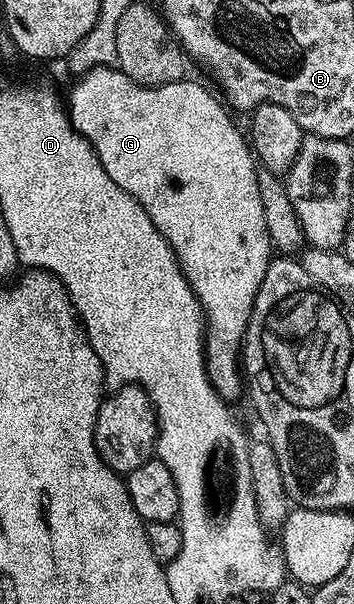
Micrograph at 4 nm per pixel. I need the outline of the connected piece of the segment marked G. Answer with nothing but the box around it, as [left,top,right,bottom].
[66,67,274,399]

